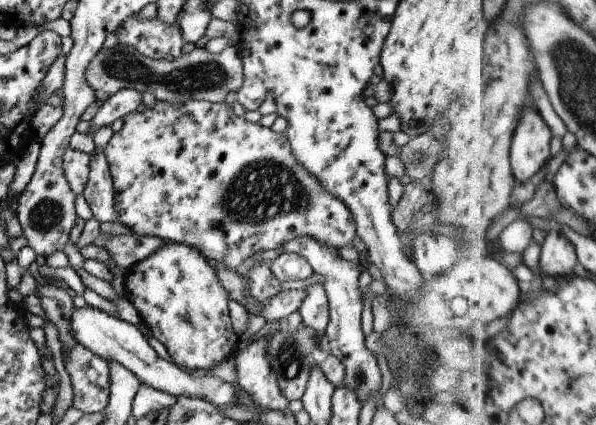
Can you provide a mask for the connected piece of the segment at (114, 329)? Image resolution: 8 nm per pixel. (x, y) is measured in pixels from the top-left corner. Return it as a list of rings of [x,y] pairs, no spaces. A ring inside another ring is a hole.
[[[86,304],[71,310],[69,328],[71,328],[71,336],[77,344],[87,348],[91,354],[99,356],[101,360],[117,362],[119,366],[127,368],[141,384],[149,384],[151,388],[174,397],[185,394],[188,397],[205,399],[213,406],[233,407],[233,398],[235,398],[233,384],[223,382],[223,380],[218,377],[213,378],[213,376],[191,376],[177,365],[161,359],[136,326],[122,321],[118,317],[108,315]]]

